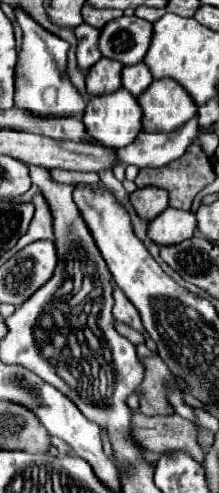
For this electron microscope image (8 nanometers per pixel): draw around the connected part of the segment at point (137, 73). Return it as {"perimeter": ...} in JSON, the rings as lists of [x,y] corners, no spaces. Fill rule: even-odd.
{"perimeter":[[[144,63],[122,69],[122,87],[128,89],[134,97],[138,97],[142,91],[146,91],[152,81],[154,81],[154,77]]]}

